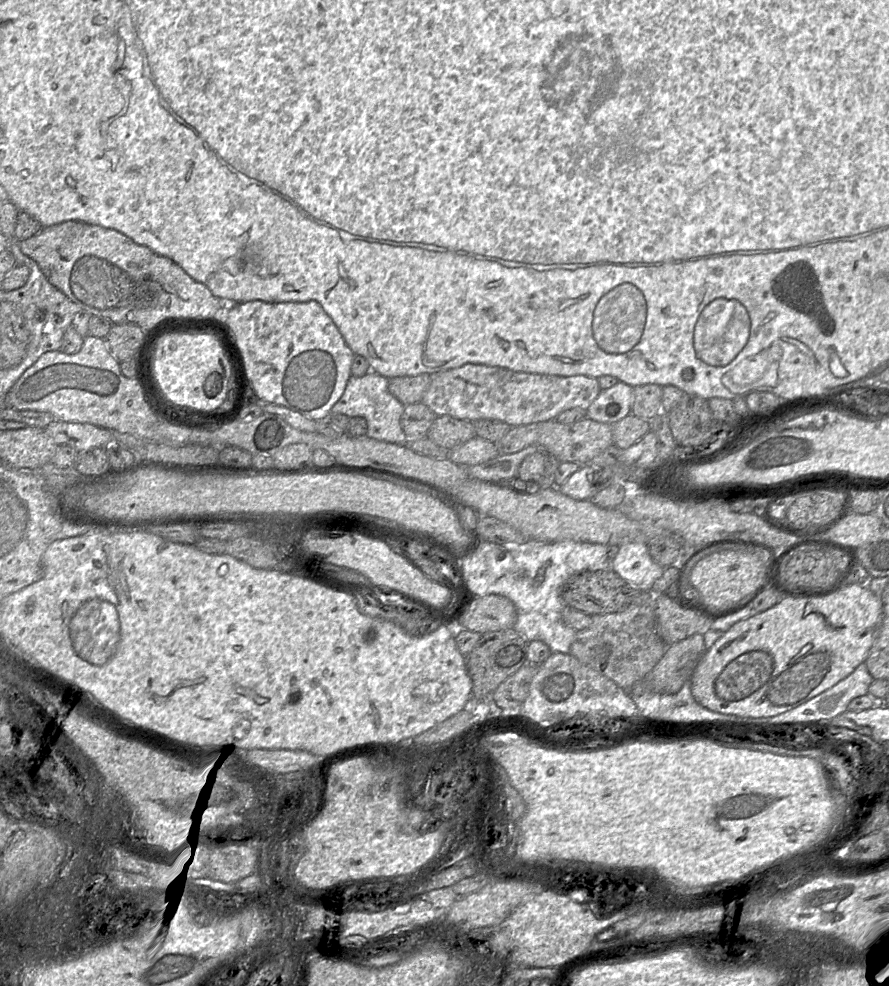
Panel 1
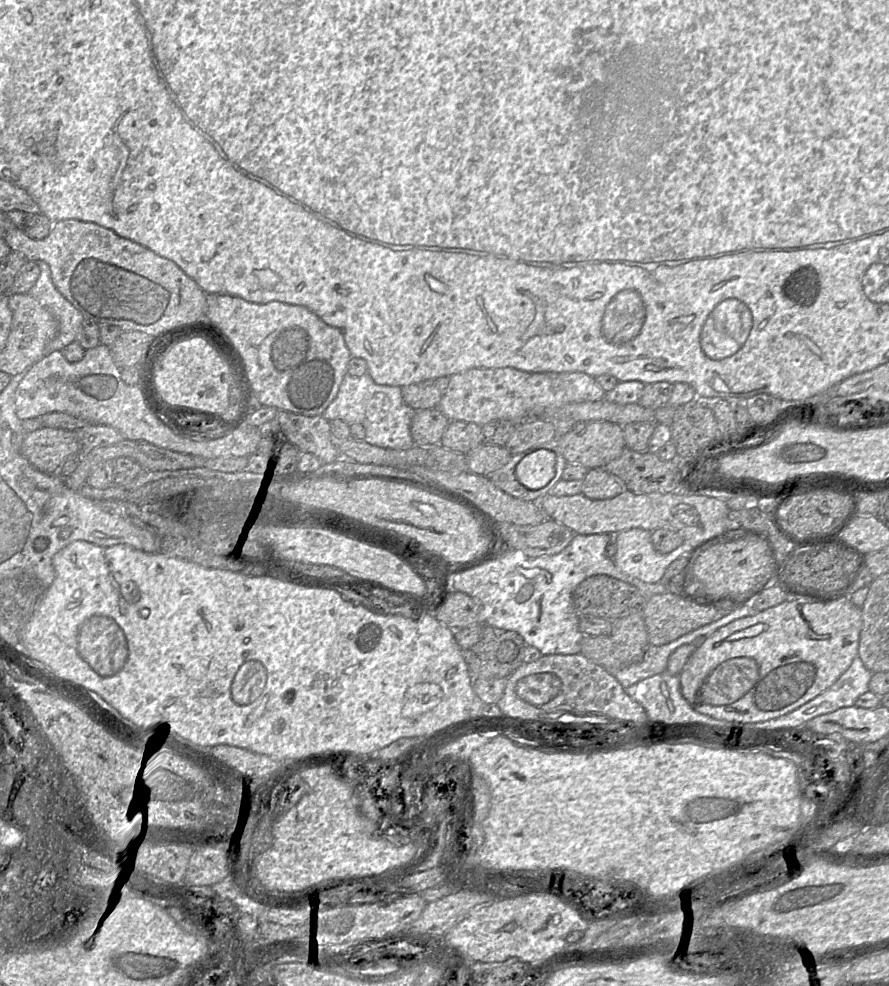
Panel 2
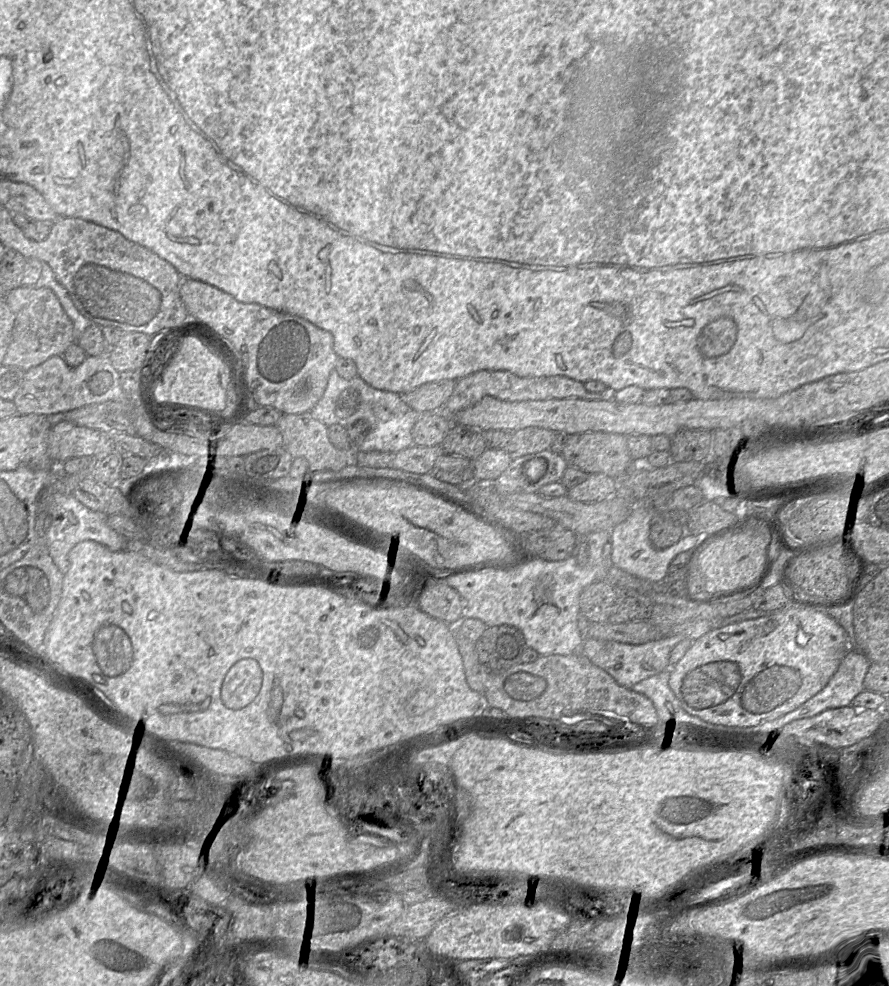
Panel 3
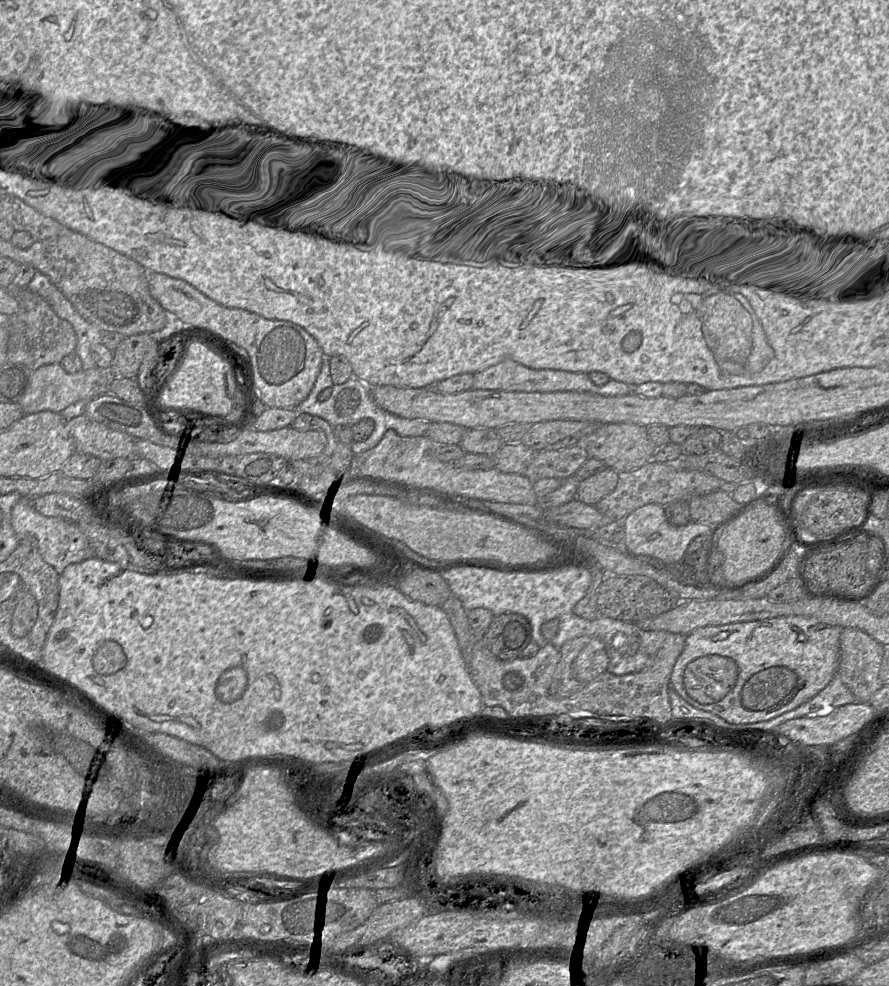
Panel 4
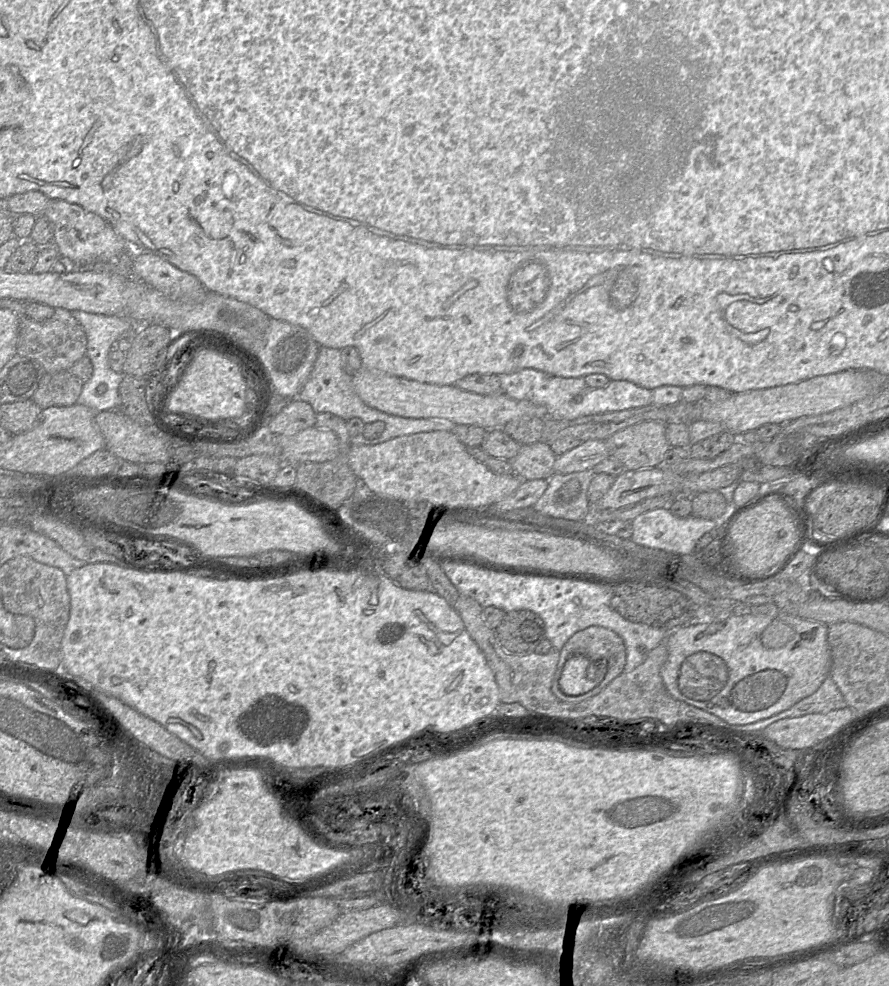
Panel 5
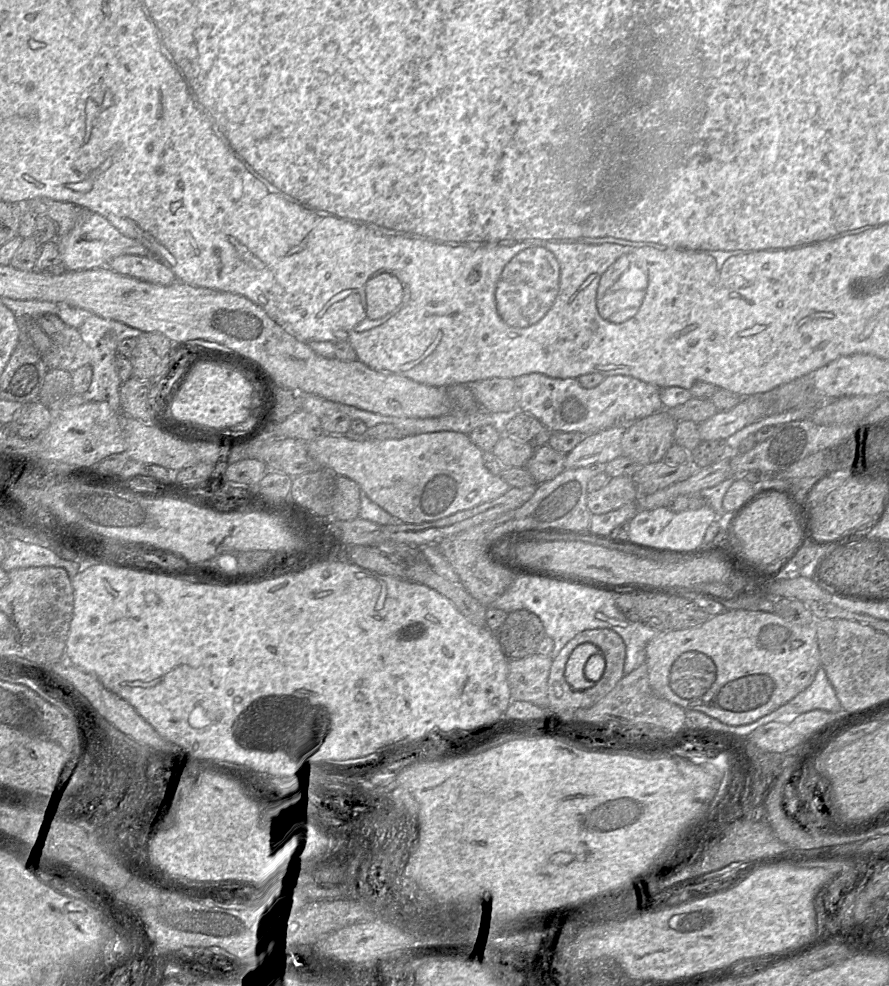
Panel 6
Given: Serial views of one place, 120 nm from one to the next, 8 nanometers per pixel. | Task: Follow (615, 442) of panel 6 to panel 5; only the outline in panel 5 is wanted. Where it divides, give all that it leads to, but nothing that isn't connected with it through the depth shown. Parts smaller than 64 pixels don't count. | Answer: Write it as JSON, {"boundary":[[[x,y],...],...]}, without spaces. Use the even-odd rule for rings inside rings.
{"boundary":[[[590,439],[558,456],[553,470],[556,474],[569,474],[593,468],[610,456],[606,440]]]}

